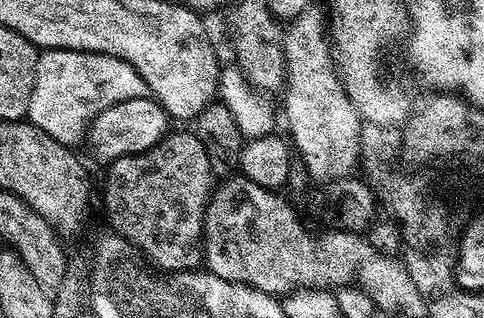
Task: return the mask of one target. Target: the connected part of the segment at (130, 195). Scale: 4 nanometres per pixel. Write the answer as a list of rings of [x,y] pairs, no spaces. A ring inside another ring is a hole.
[[[168,132],[153,148],[140,154],[121,156],[106,167],[107,179],[103,182],[103,206],[116,235],[127,238],[160,271],[194,270],[203,262],[203,217],[207,200],[213,189],[209,156],[205,145],[195,132],[175,134]]]

